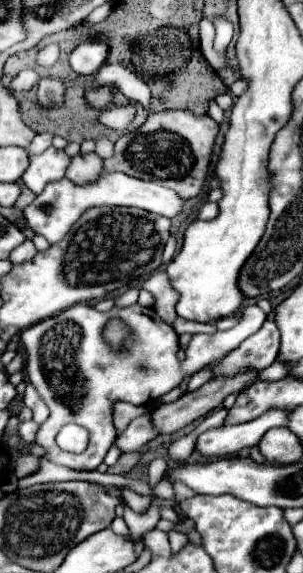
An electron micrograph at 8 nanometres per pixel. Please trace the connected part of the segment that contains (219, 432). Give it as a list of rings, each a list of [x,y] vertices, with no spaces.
[[[269,410],[269,414],[263,414],[263,418],[255,418],[255,422],[211,428],[199,436],[197,452],[203,458],[225,458],[243,448],[257,446],[267,430],[285,424],[287,414],[283,414],[283,410]]]

